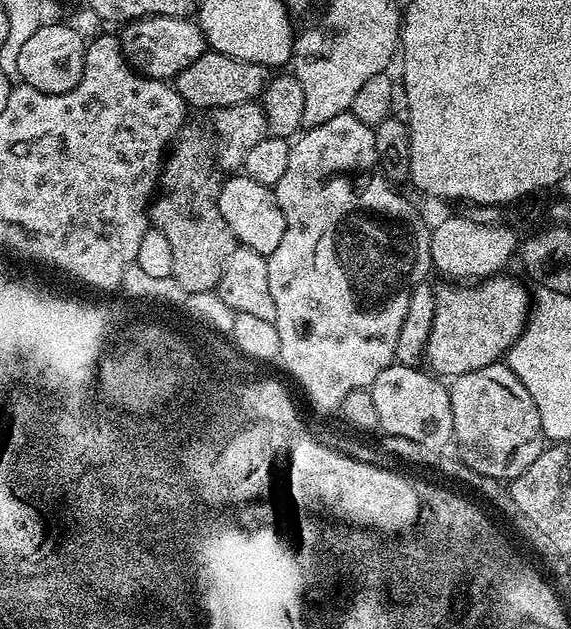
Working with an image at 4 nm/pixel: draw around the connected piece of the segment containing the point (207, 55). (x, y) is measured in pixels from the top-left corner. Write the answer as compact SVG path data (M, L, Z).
M208 49L201 57L197 57L197 61L193 61L193 65L181 69L181 73L173 80L173 86L188 108L200 107L201 110L211 113L216 107L241 105L258 100L267 86L268 78L268 68L262 67L260 63L241 61L232 55Z

